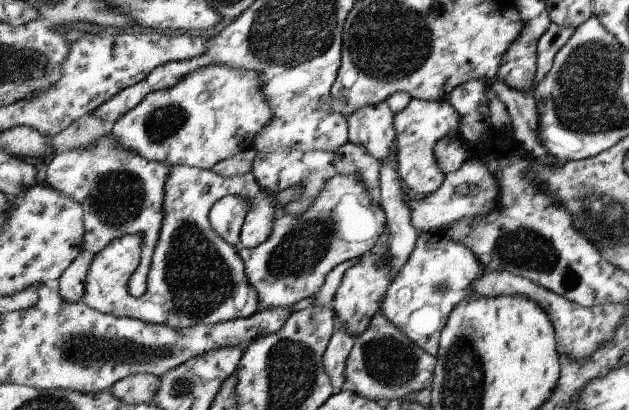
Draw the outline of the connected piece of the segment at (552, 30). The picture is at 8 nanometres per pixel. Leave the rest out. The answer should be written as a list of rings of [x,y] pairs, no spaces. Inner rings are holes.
[[[551,23],[551,27],[544,32],[538,43],[538,71],[535,75],[535,83],[538,85],[547,73],[554,67],[554,59],[567,41],[574,35],[577,27],[559,26]]]

